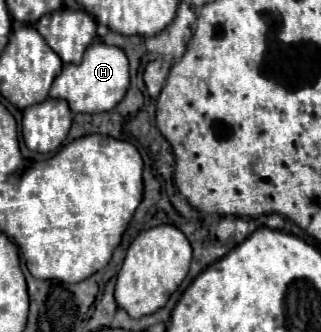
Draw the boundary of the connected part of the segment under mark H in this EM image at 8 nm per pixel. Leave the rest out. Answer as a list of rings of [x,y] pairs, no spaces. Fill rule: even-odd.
[[[94,42],[88,46],[82,64],[64,64],[60,76],[50,88],[50,98],[64,98],[72,114],[100,114],[110,112],[126,96],[130,88],[128,58],[118,46]]]

